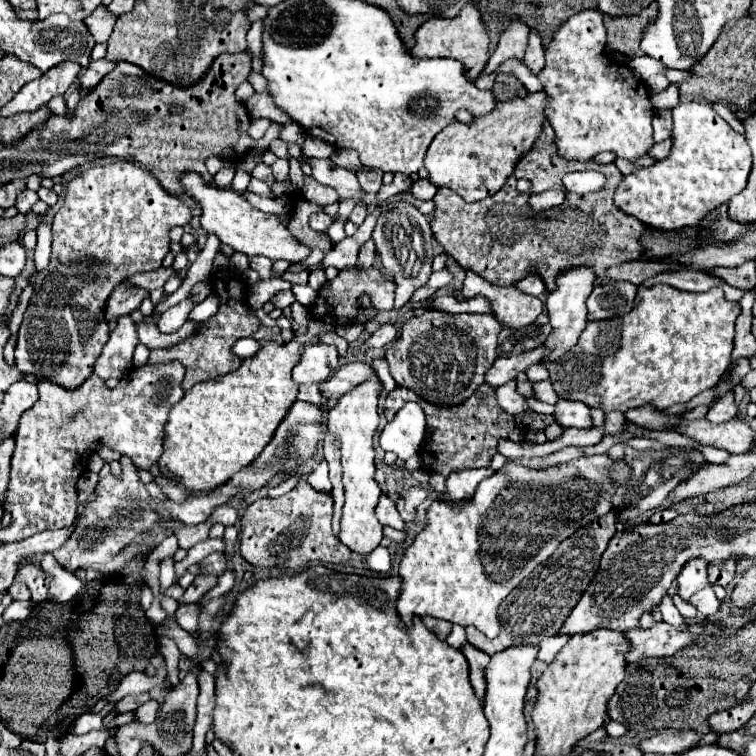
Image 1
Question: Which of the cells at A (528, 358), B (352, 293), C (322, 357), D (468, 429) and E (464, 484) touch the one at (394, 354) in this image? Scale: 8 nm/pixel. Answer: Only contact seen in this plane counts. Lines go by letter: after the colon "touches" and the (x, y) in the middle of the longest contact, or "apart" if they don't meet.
A: touches (489, 369)
B: apart
C: apart
D: touches (435, 403)
E: apart

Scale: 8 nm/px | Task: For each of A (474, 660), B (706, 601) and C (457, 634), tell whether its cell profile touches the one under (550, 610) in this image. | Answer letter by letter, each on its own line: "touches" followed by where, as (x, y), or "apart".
A: touches (478, 648)
B: apart
C: touches (466, 634)

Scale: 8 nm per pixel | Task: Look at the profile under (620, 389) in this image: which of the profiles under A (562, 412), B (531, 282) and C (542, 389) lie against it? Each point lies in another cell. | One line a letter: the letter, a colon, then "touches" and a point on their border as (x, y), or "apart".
A: touches (576, 400)
B: apart
C: touches (553, 389)

